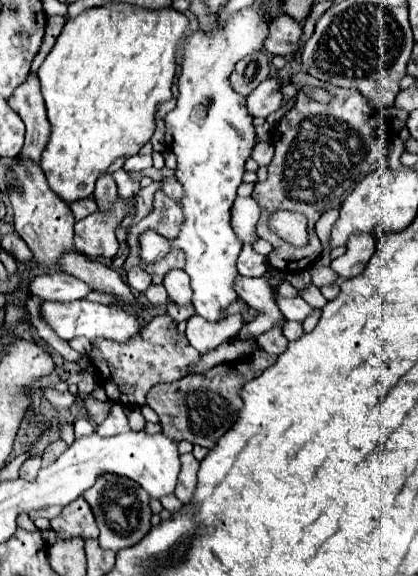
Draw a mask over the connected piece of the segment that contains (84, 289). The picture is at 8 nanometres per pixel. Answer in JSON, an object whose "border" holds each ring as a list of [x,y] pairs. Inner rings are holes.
{"border":[[[61,271],[35,275],[27,289],[31,291],[31,295],[37,295],[43,301],[77,301],[85,299],[91,293],[91,287],[87,283]]]}

